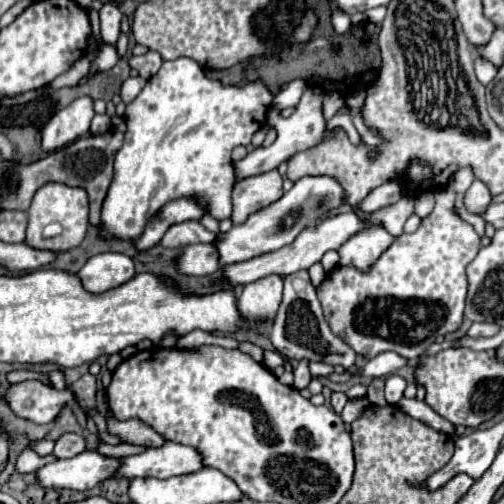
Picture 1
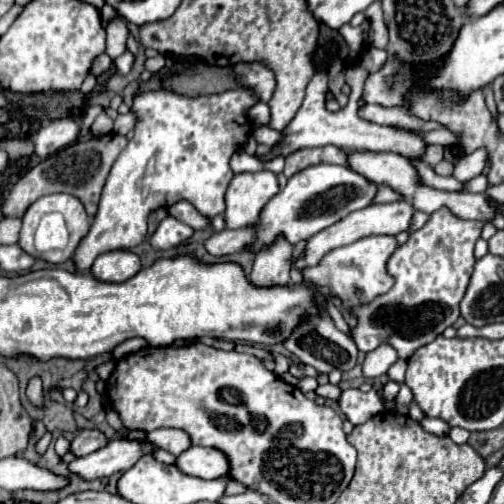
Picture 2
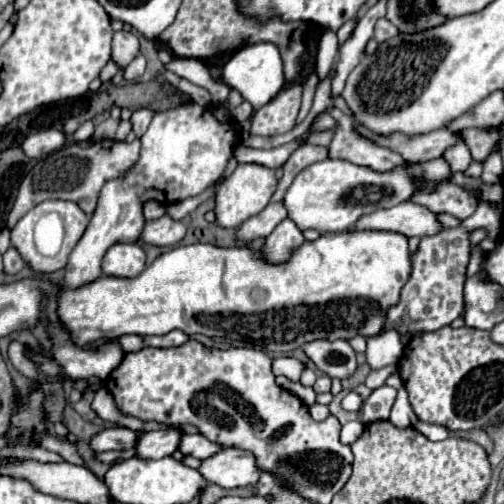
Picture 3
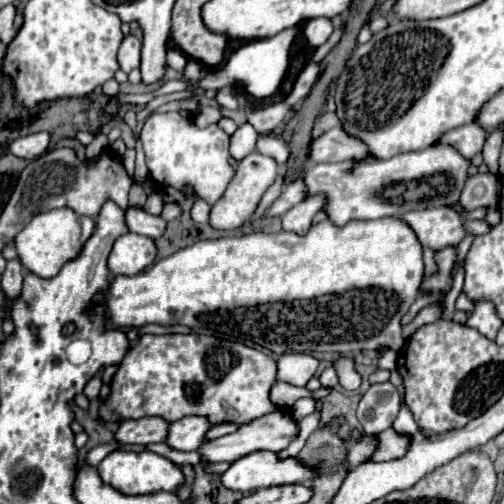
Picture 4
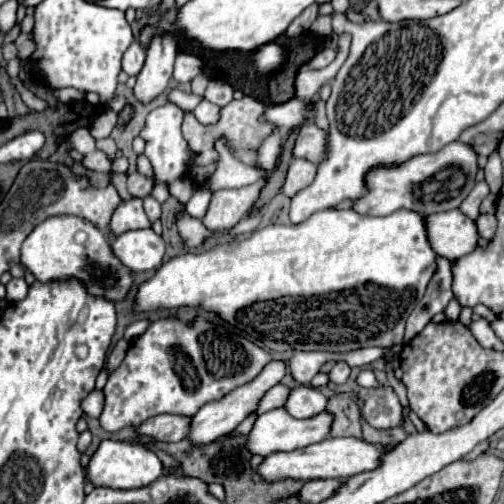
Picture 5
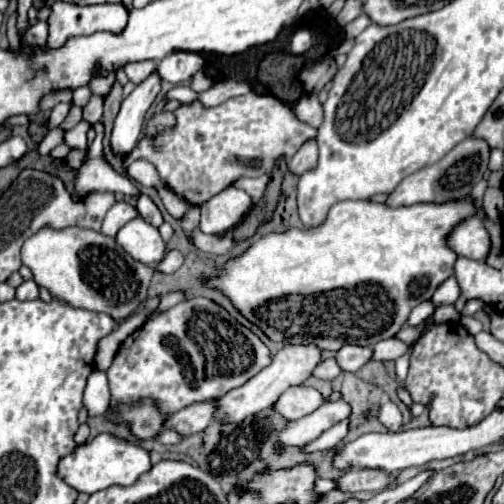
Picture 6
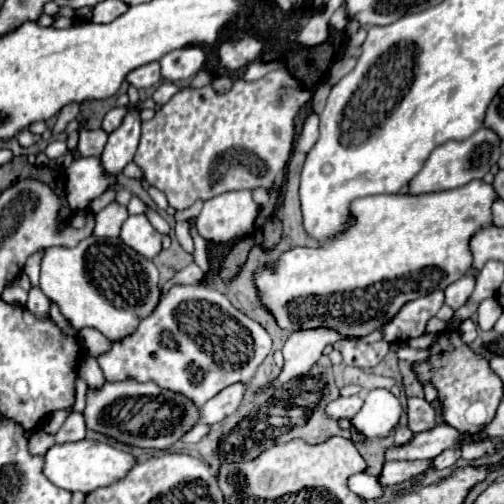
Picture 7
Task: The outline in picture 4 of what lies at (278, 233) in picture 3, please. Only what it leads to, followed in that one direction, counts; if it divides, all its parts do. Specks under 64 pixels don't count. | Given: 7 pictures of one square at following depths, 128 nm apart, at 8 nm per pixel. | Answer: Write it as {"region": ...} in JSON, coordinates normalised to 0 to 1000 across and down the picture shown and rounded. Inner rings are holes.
{"region":[[[607,389],[595,405],[587,405],[587,413],[575,413],[560,429],[560,452],[587,464],[607,464],[619,444],[619,433],[639,413],[643,413],[643,389]]]}

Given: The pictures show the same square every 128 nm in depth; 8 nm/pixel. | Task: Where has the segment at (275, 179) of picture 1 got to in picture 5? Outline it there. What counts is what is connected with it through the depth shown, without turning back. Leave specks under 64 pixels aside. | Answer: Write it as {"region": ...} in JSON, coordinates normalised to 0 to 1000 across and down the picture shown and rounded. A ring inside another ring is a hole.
{"region":[[[548,254],[544,266],[512,298],[512,317],[520,317],[520,333],[532,341],[544,337],[548,317],[556,310],[556,270],[560,270],[560,262],[556,262],[556,254]],[[528,353],[516,361],[472,373],[472,377],[429,377],[421,381],[421,397],[413,409],[409,429],[401,433],[401,444],[421,456],[456,456],[464,444],[472,444],[500,413],[500,405],[512,397],[516,373],[524,369]]]}

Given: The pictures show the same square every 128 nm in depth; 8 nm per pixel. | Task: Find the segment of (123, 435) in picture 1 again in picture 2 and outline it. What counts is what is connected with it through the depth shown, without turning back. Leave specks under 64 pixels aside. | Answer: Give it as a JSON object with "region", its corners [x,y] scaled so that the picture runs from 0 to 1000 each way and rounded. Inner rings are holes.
{"region":[[[313,849],[313,853],[302,853],[294,861],[294,873],[306,877],[313,889],[325,889],[341,901],[357,901],[357,897],[369,897],[377,885],[381,885],[381,873],[373,873],[373,861],[369,857],[357,857],[357,853],[345,853],[345,849]]]}

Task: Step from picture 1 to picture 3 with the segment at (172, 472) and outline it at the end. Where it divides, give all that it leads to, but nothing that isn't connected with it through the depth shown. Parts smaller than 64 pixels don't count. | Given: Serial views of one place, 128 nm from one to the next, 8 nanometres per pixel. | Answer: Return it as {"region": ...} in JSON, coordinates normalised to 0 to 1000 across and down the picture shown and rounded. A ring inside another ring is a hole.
{"region":[[[448,889],[421,909],[401,913],[393,933],[413,956],[433,960],[437,968],[488,968],[504,964],[516,944],[508,929],[508,905],[476,889]]]}

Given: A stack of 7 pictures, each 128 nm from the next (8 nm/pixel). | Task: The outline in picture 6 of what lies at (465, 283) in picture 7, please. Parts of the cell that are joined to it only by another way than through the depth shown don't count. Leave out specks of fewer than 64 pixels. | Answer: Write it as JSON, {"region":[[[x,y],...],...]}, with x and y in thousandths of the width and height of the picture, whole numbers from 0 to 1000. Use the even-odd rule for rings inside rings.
{"region":[[[893,548],[893,552],[889,552],[885,560],[877,560],[873,571],[861,579],[857,599],[861,599],[865,607],[873,607],[873,603],[901,603],[909,591],[913,591],[913,567],[909,567],[905,552]]]}

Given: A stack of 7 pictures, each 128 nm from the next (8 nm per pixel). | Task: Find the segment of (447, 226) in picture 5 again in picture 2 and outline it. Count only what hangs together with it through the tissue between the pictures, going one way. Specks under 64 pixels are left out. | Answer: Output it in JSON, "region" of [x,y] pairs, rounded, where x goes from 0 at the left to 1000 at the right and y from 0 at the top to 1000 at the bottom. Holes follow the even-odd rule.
{"region":[[[790,397],[790,401],[774,401],[774,405],[742,405],[742,409],[730,409],[730,413],[718,413],[718,417],[706,417],[698,425],[690,425],[683,437],[659,444],[655,452],[631,460],[627,468],[611,472],[611,488],[603,496],[603,504],[583,520],[587,532],[603,532],[603,528],[623,528],[635,520],[635,512],[663,496],[663,492],[675,492],[675,488],[687,488],[687,484],[698,484],[714,472],[726,472],[726,468],[738,468],[738,464],[778,464],[786,468],[790,460],[810,460],[813,456],[813,444],[817,444],[817,429],[821,429],[821,409],[806,397]]]}

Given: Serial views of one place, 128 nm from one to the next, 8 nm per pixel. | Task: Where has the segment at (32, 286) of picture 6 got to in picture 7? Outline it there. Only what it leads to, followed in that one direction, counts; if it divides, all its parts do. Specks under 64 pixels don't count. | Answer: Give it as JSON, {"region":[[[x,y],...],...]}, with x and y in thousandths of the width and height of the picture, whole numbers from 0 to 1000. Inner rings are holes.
{"region":[[[63,571],[63,575],[56,579],[52,611],[56,611],[67,627],[79,627],[79,635],[87,635],[87,631],[99,627],[99,595],[83,583],[79,571]]]}

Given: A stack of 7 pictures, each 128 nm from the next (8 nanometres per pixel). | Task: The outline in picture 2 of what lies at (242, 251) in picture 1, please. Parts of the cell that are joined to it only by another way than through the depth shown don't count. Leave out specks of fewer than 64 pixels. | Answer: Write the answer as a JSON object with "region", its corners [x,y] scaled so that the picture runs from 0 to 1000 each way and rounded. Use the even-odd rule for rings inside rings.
{"region":[[[675,325],[611,329],[611,333],[595,337],[587,349],[579,349],[571,357],[567,373],[560,373],[524,409],[524,417],[516,421],[516,433],[508,440],[508,480],[496,492],[520,496],[556,460],[575,476],[575,484],[587,484],[599,472],[611,472],[611,468],[623,468],[627,460],[639,460],[643,452],[651,452],[651,444],[679,437],[694,421],[738,409],[746,381],[750,381],[750,369],[738,357],[702,341],[690,329],[675,329]]]}

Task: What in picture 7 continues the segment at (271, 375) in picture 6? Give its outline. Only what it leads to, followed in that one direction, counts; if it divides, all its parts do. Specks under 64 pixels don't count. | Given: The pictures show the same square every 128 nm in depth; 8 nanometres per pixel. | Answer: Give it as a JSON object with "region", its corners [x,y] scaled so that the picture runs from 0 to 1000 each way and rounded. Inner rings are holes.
{"region":[[[615,651],[579,659],[560,690],[567,722],[560,730],[560,742],[540,762],[556,766],[579,750],[611,746],[619,722],[639,706],[647,683],[663,683],[671,675],[687,675],[687,667],[675,667],[675,659],[659,659],[659,651]]]}

